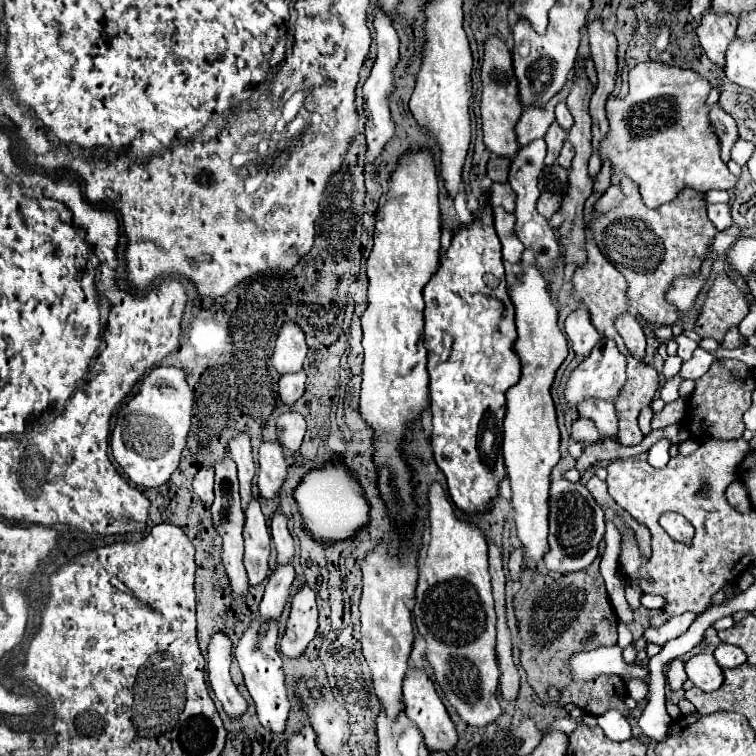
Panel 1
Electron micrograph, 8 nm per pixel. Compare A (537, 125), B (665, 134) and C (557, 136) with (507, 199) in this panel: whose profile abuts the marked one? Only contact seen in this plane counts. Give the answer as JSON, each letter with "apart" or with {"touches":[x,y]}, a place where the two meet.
{"A":"apart","B":"apart","C":"apart"}

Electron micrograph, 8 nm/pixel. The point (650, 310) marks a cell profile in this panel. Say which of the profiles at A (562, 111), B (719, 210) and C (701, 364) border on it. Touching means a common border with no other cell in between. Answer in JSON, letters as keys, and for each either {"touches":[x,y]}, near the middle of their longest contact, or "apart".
{"A":"apart","B":{"touches":[709,219]},"C":"apart"}

